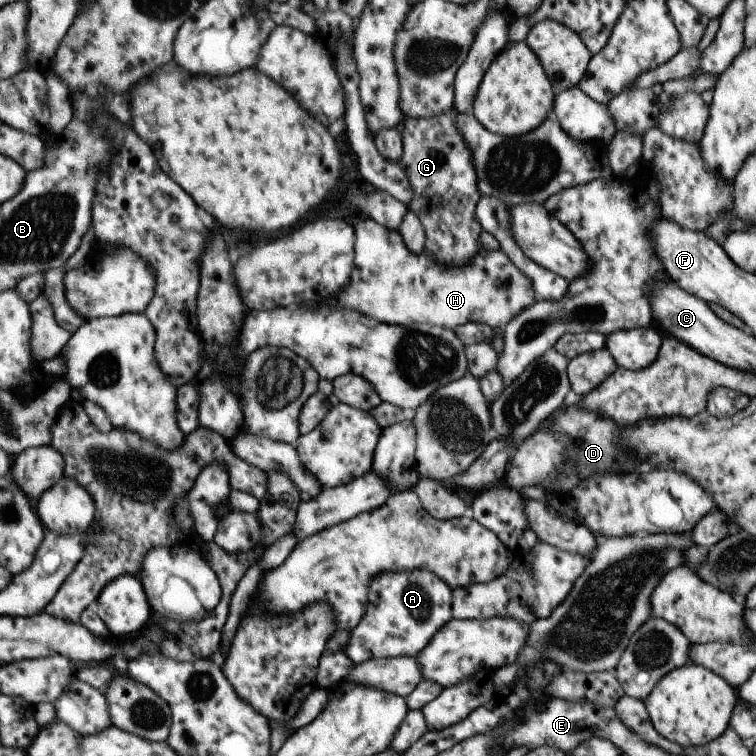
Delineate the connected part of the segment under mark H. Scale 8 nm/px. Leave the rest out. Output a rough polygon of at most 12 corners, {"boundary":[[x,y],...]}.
{"boundary":[[369,218],[331,304],[391,324],[503,328],[536,301],[501,250],[465,267]]}

